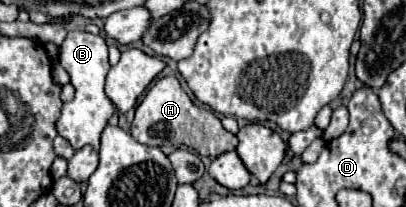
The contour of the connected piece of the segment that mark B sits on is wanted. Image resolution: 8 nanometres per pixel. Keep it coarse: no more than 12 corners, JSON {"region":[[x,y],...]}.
{"region":[[69,32],[59,62],[75,98],[63,104],[57,132],[75,150],[99,148],[117,114],[105,94],[107,44]]}

